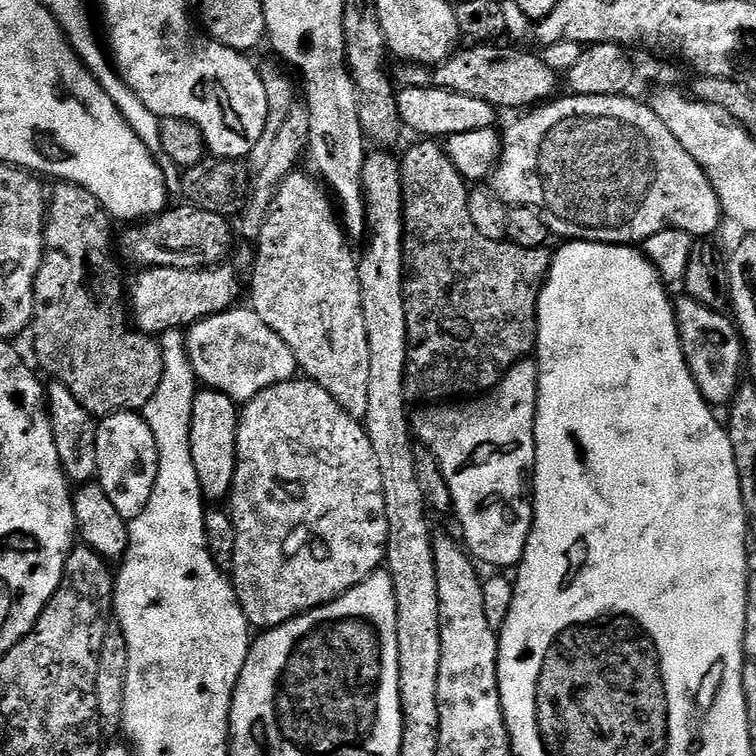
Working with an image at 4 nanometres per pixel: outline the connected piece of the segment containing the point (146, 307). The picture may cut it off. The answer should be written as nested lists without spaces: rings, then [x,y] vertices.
[[[225,262],[215,268],[149,268],[130,284],[130,316],[135,327],[149,334],[163,334],[175,328],[187,330],[199,320],[226,312],[237,303],[240,280]]]

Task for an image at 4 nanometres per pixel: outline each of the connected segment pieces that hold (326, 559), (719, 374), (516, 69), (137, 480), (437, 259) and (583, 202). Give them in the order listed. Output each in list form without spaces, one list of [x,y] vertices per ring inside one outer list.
[[[293,378],[270,386],[266,390],[262,390],[262,394],[258,394],[253,400],[247,401],[243,405],[240,412],[240,425],[238,426],[238,438],[236,439],[236,483],[230,493],[231,503],[236,503],[236,512],[234,511],[234,519],[236,522],[236,555],[230,565],[230,579],[232,585],[236,587],[238,594],[238,602],[242,606],[242,610],[246,614],[249,625],[256,630],[267,630],[276,628],[280,624],[284,624],[288,620],[300,615],[301,612],[309,612],[312,608],[321,608],[324,604],[329,604],[332,600],[344,596],[354,586],[358,586],[367,576],[371,576],[385,563],[386,553],[388,550],[388,523],[386,522],[386,498],[382,494],[382,470],[378,470],[378,458],[374,458],[374,446],[370,446],[370,438],[368,431],[364,428],[363,423],[350,415],[346,410],[342,410],[342,406],[338,406],[338,402],[334,402],[334,398],[330,398],[330,394],[326,394],[326,390],[322,390],[322,386],[318,386],[313,380],[307,378]]]
[[[687,294],[681,295],[681,300],[677,299],[674,307],[684,357],[702,398],[713,406],[731,405],[734,394],[742,383],[746,364],[744,344],[736,331],[735,323],[723,311],[708,308]]]
[[[480,42],[468,46],[472,48],[461,47],[435,66],[401,63],[400,69],[394,72],[395,83],[400,88],[445,88],[466,94],[466,98],[482,98],[482,102],[490,102],[498,110],[528,110],[541,102],[551,101],[557,95],[558,73],[546,66],[546,62],[537,53],[535,56],[532,52],[519,52],[516,49],[519,47],[516,46],[499,48],[500,46],[496,42]]]
[[[139,411],[114,412],[97,426],[97,472],[100,488],[114,502],[114,510],[129,522],[150,502],[158,474],[158,446],[154,434]]]
[[[424,138],[400,160],[404,195],[404,305],[408,353],[404,395],[409,401],[444,402],[449,398],[476,398],[503,380],[519,360],[531,357],[536,347],[538,302],[548,279],[553,253],[547,247],[519,248],[478,234],[470,218],[470,184],[455,169],[435,139]]]
[[[564,94],[543,106],[535,107],[532,111],[524,116],[521,120],[516,120],[508,129],[503,129],[503,151],[500,154],[499,163],[496,165],[495,172],[490,177],[490,192],[496,196],[502,203],[515,206],[518,208],[535,208],[544,215],[544,221],[548,227],[549,233],[553,237],[565,236],[565,241],[575,242],[578,240],[589,240],[595,244],[626,244],[629,246],[643,245],[645,240],[649,240],[654,234],[662,230],[686,230],[694,238],[708,236],[722,221],[720,210],[720,199],[718,194],[714,194],[714,186],[710,186],[710,178],[682,150],[682,145],[678,143],[678,138],[666,130],[662,118],[654,114],[654,110],[644,101],[631,100],[631,95],[622,96],[573,96]]]

